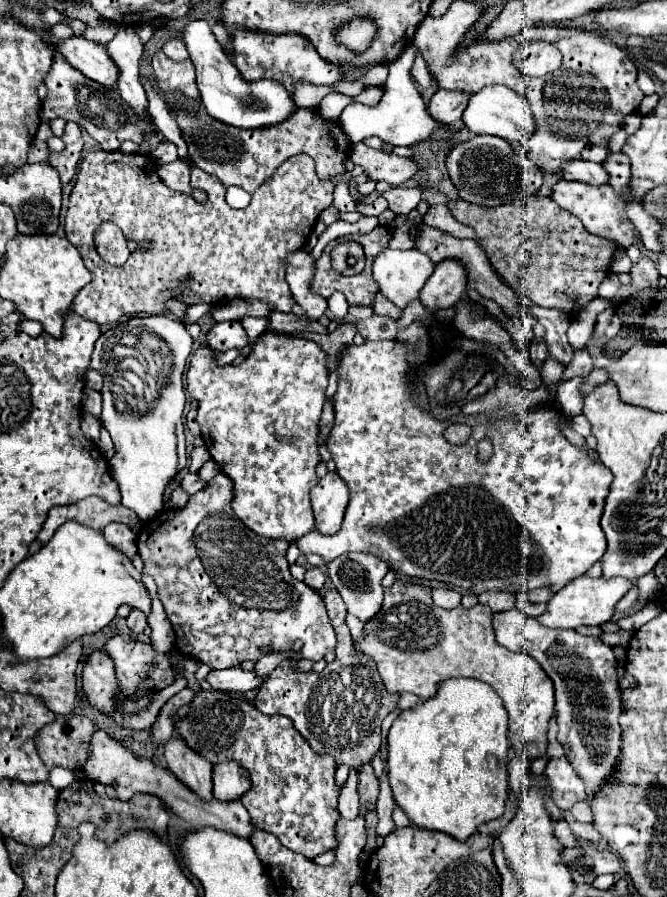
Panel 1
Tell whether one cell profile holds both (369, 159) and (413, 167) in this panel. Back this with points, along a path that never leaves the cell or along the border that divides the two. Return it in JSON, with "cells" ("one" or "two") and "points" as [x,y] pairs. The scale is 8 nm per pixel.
{"cells":"one","points":[[391,163]]}

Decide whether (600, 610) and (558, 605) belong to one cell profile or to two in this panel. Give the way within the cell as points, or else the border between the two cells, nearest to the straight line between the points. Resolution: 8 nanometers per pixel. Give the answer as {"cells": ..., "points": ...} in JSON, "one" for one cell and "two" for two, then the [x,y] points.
{"cells":"one","points":[[579,603]]}

